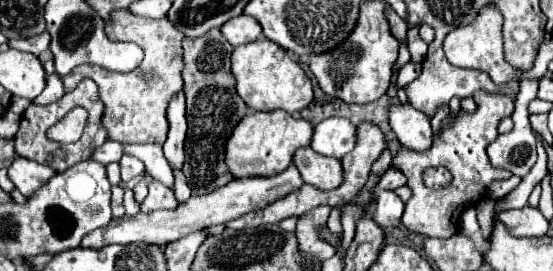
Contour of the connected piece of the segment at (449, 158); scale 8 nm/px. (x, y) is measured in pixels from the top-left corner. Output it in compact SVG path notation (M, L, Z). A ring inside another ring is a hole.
M486 90L476 92L474 102L478 104L476 112L468 114L460 110L454 118L444 118L440 132L432 138L432 146L426 152L416 152L400 144L398 154L392 160L392 166L402 170L408 176L408 186L412 188L412 198L406 202L402 224L408 232L416 232L428 238L448 238L458 232L458 218L468 206L476 206L486 198L488 186L494 180L506 180L512 174L507 170L496 170L486 156L486 146L496 140L498 124L502 118L514 112L514 98L502 94L488 94ZM430 166L444 166L452 174L450 186L442 190L430 190L424 186L422 172Z

